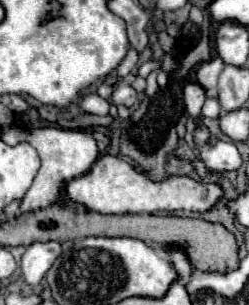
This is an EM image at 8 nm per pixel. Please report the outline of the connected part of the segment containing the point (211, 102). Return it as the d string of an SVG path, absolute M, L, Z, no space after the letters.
M207 96L204 105L202 107L201 115L193 120L193 123L197 125L199 121L202 121L205 117L209 117L209 114L220 114L220 104L215 97Z

